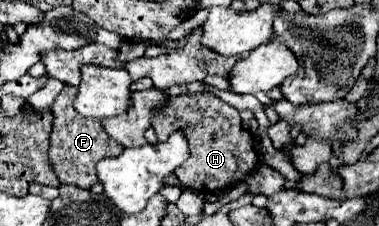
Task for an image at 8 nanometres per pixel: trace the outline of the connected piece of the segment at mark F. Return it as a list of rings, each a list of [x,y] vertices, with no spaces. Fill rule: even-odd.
[[[64,86],[64,90],[58,94],[58,98],[52,104],[54,114],[54,128],[50,136],[50,166],[54,174],[58,176],[60,184],[74,184],[78,188],[92,188],[98,182],[96,176],[96,164],[104,158],[120,156],[124,146],[120,142],[112,140],[106,132],[100,120],[96,118],[84,118],[74,108],[76,100],[76,86]]]

